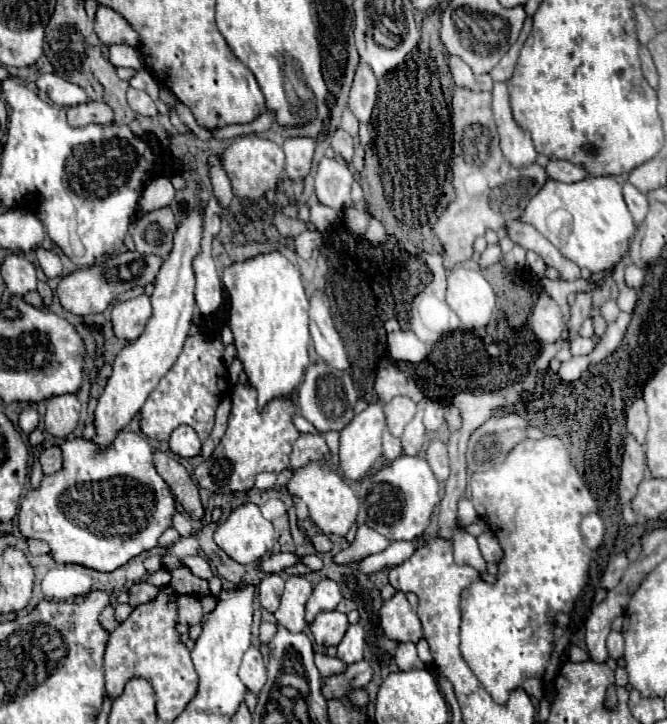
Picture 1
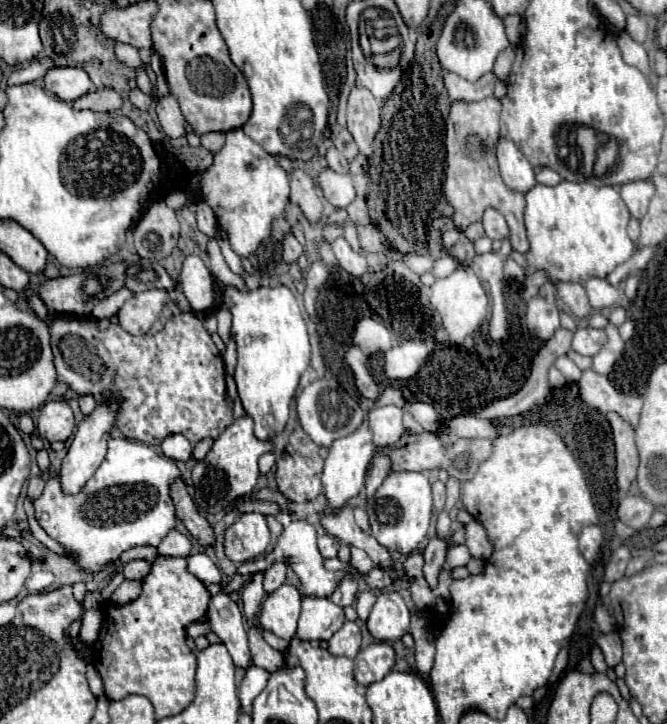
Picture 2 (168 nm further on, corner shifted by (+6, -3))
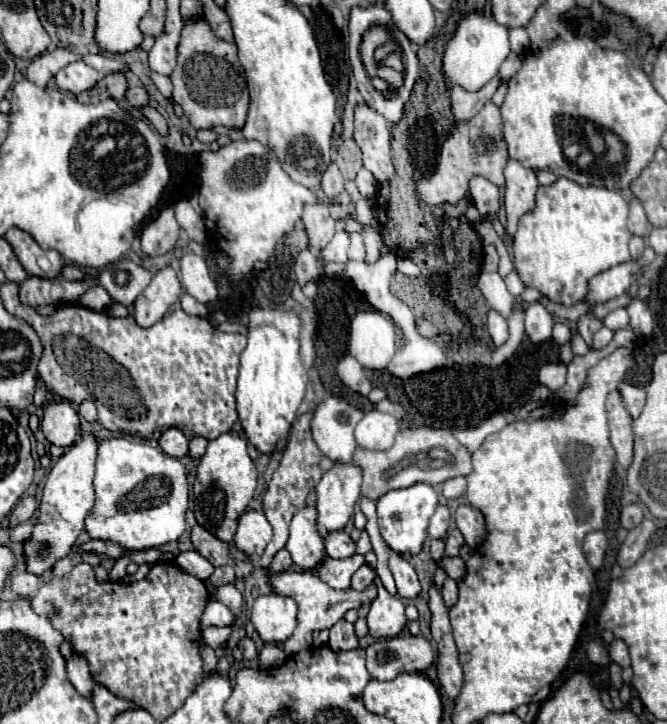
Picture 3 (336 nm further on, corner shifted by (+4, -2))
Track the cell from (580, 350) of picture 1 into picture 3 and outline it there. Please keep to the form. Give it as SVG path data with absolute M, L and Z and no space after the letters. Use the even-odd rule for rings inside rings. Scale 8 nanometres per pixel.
M603 326L603 328L593 336L593 348L595 348L595 350L605 348L605 346L611 342L611 338L613 338L613 332Z

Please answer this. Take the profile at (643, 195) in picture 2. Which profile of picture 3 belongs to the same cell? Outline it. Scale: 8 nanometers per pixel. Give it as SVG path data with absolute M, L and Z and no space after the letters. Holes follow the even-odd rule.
M635 196L629 200L629 230L643 238L649 234L649 222L647 222L643 204Z

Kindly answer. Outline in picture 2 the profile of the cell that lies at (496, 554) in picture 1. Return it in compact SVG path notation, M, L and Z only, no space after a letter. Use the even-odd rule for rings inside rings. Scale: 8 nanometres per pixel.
M475 519L465 525L465 545L467 545L469 553L475 559L481 559L481 561L487 561L491 557L491 553L493 553L493 547L491 547L491 543L487 539L485 527Z

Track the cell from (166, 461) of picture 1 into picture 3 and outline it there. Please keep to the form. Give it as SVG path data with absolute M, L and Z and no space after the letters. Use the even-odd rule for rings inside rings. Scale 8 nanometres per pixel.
M193 526L191 542L201 556L205 556L213 566L225 566L229 562L229 544L213 536L203 526Z

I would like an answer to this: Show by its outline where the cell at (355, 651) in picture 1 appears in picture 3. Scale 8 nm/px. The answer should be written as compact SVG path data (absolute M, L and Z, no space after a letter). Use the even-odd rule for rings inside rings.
M341 620L329 632L331 632L331 636L329 636L329 648L331 650L339 652L339 650L355 650L355 648L359 648L359 638L355 636L355 628L353 628L351 622Z

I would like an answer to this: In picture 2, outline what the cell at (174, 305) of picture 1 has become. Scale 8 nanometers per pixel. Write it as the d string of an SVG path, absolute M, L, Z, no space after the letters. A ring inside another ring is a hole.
M107 401L107 403L101 403L95 407L95 411L91 415L87 415L79 427L77 427L77 433L67 449L67 455L61 463L61 471L59 471L59 477L61 477L61 487L63 487L63 493L67 495L75 495L81 491L81 487L87 483L87 479L95 473L95 469L103 463L105 459L105 453L107 453L107 441L109 441L109 431L113 429L115 425L115 413L117 413L117 405L115 401Z

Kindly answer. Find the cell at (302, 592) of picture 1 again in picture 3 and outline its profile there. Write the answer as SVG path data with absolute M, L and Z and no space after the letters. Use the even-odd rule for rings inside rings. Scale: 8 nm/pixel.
M259 596L251 610L251 622L263 642L285 642L297 626L297 602L289 596Z

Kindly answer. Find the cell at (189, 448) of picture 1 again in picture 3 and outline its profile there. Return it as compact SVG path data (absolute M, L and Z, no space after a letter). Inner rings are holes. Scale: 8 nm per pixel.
M177 428L165 430L165 434L159 438L159 446L165 454L169 454L173 458L183 458L189 454L189 440Z

